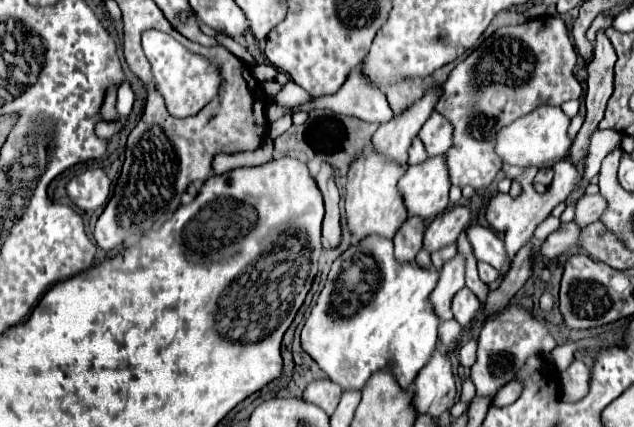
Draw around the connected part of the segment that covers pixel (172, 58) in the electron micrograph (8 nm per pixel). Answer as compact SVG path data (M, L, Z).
M154 29L142 35L142 47L152 65L156 87L164 95L170 115L174 117L196 115L206 103L210 103L210 99L214 99L214 95L218 95L220 85L222 85L222 75L220 75L222 71L216 61L188 51L174 37L162 31L154 31Z

